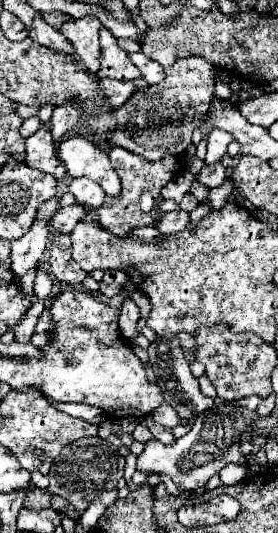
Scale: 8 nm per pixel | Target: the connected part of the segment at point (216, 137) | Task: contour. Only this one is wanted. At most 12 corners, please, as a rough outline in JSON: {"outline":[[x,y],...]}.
{"outline":[[214,128],[208,136],[204,166],[220,164],[230,132]]}

